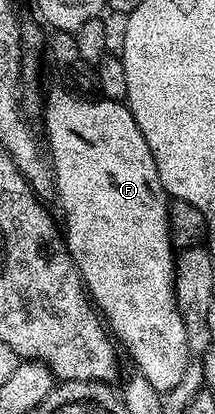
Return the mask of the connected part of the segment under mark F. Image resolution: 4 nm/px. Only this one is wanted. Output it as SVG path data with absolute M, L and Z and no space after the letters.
M56 87L49 95L42 99L44 107L44 131L48 134L46 151L50 156L50 166L56 175L56 199L64 210L64 223L62 219L62 234L66 240L68 252L72 255L74 265L78 269L84 289L90 296L91 302L99 311L105 324L110 328L111 334L118 340L119 346L128 350L130 358L136 362L135 370L158 392L174 389L178 381L182 381L182 373L186 373L186 365L190 362L188 342L186 341L186 325L182 325L182 313L178 313L176 304L176 255L172 246L172 235L168 232L168 205L170 196L164 190L162 177L158 177L158 165L154 165L154 153L150 153L150 145L146 145L146 137L142 137L142 129L138 129L138 121L130 113L127 102L115 99L95 97L96 99L83 99L72 91L63 91Z

